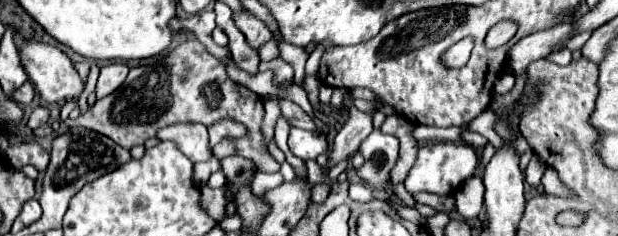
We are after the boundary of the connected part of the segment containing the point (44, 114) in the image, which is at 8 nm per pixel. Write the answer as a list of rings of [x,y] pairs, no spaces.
[[[37,107],[37,109],[29,115],[27,125],[29,125],[31,129],[37,129],[37,127],[41,127],[43,123],[47,123],[47,119],[49,119],[49,111],[47,111],[45,107]]]

